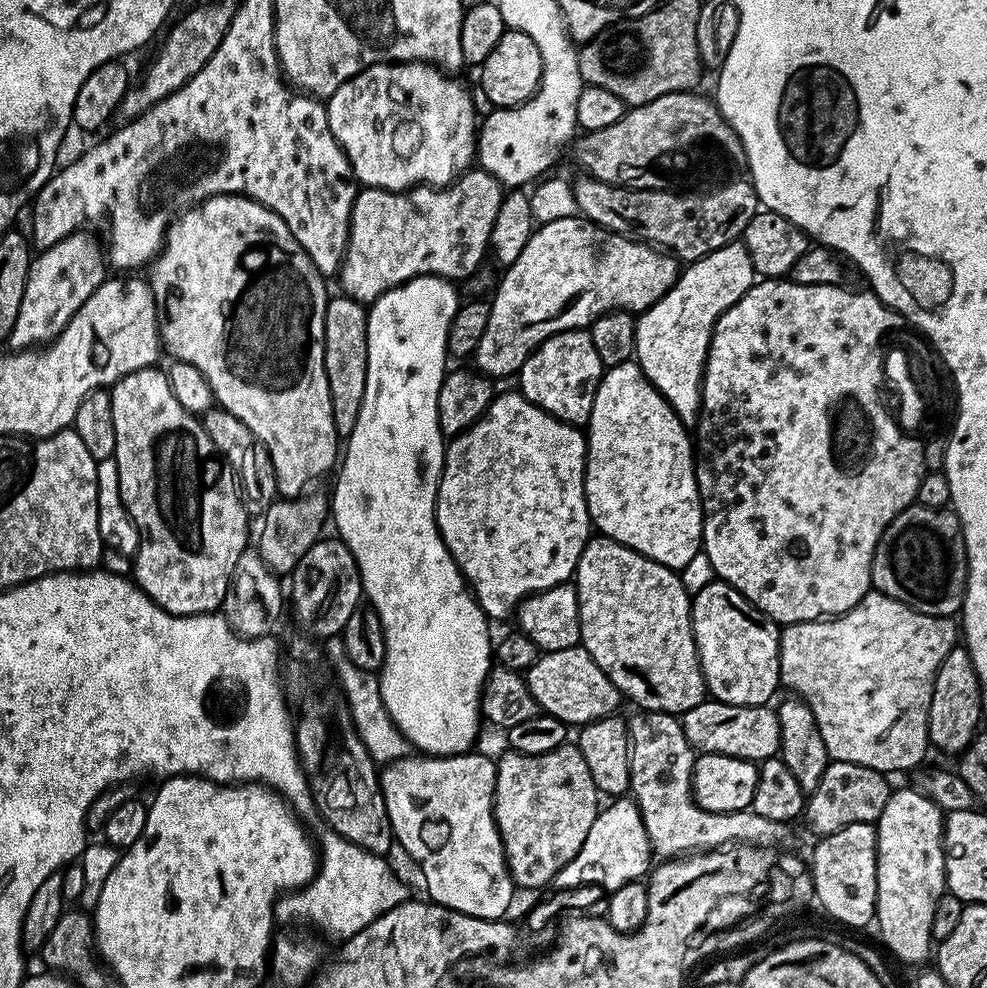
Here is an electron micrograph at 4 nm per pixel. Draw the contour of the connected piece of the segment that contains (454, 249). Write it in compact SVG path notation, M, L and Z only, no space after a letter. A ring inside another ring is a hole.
M479 166L469 167L467 172L457 176L455 181L447 186L416 186L407 194L404 192L391 192L385 188L365 188L361 187L354 198L354 206L350 214L348 245L345 248L344 261L340 263L338 281L342 287L343 295L351 296L353 301L364 303L364 306L371 305L372 301L378 299L382 294L386 294L391 288L396 288L400 284L405 284L408 280L413 280L416 276L442 276L446 280L460 282L463 276L468 276L480 263L490 248L492 238L492 227L494 218L498 218L498 206L502 203L506 195L505 189L490 174L486 174Z

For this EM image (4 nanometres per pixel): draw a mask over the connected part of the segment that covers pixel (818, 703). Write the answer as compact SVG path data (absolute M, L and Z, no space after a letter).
M869 590L858 606L841 616L789 624L781 631L780 683L810 706L832 760L870 766L870 770L885 774L911 773L925 763L924 755L930 752L928 715L934 678L946 654L957 644L958 624L953 617L922 614L886 594Z

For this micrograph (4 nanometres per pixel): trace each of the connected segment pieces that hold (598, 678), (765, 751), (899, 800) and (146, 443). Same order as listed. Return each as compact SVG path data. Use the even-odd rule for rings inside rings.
M582 646L546 652L526 673L528 689L534 694L541 713L558 718L569 726L583 726L613 715L622 701L622 694L600 669L598 662Z
M706 698L683 713L682 723L689 746L700 754L718 754L759 762L777 755L780 750L780 723L775 711L768 706L727 704Z
M897 787L876 821L876 914L875 927L880 927L884 944L900 960L920 964L929 959L934 948L931 923L934 922L936 900L946 892L944 882L944 818L945 813L929 796L915 787Z
M156 366L139 368L137 372L131 372L128 376L121 376L110 388L112 409L114 410L114 438L116 439L114 459L120 468L118 470L120 493L130 518L140 532L140 548L134 557L134 582L158 607L170 614L175 616L203 616L215 613L224 603L228 588L232 584L234 566L238 566L238 558L250 544L250 536L248 540L250 517L248 511L244 509L244 500L242 499L241 489L238 487L236 473L232 471L232 467L227 460L221 456L220 451L214 446L214 442L210 442L203 423L193 413L187 412L182 406L182 402L178 402L178 398L174 398L174 390L170 390L167 371L160 369L159 372L158 369L159 367Z

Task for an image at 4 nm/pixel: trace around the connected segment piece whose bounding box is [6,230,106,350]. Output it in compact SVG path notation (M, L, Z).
M88 230L71 232L62 242L56 242L54 246L37 251L32 257L32 265L26 278L26 290L22 294L22 306L18 309L18 322L14 322L14 330L10 330L6 344L12 350L32 350L37 346L51 344L58 334L78 314L78 310L98 290L98 286L106 279L106 252Z

